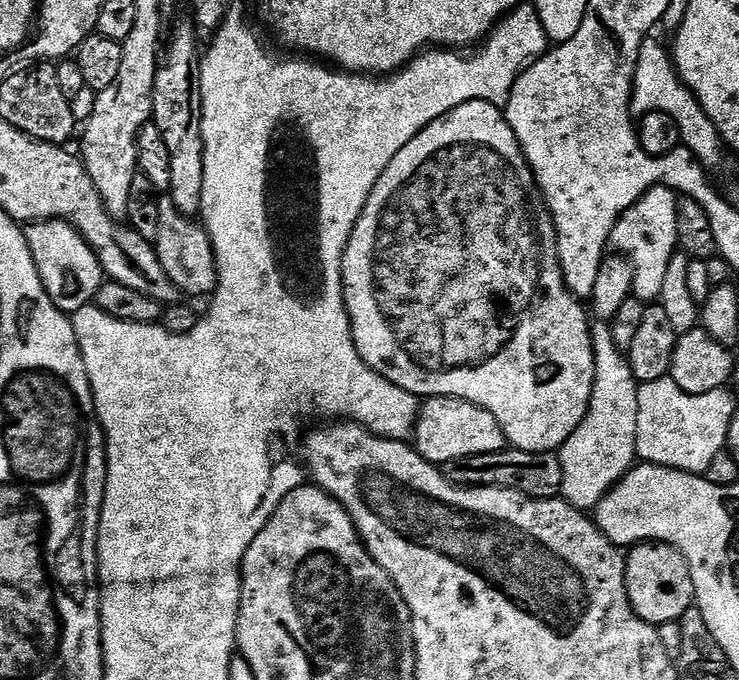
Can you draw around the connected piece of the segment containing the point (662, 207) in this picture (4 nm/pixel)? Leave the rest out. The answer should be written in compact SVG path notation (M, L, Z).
M663 186L650 188L637 204L632 204L630 210L622 213L620 221L614 226L610 244L619 255L632 263L636 270L632 290L637 300L656 302L660 299L666 269L670 267L670 258L678 251L677 203L677 193L671 188Z

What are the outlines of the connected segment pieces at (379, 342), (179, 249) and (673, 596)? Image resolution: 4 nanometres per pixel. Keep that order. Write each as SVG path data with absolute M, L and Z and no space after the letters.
M489 100L466 102L446 114L442 114L442 118L430 122L430 126L426 126L426 130L419 132L413 140L406 142L406 146L402 146L402 150L398 150L398 154L394 154L390 166L386 166L382 178L378 178L378 182L374 186L374 190L370 194L370 198L366 202L362 214L354 226L352 237L344 251L342 274L344 275L344 305L348 308L348 317L352 320L354 346L358 350L360 357L362 357L379 376L385 376L387 380L394 382L394 386L398 386L418 398L453 396L459 400L468 400L472 404L482 406L486 410L490 410L490 414L494 414L494 418L498 418L498 422L504 431L505 441L507 441L511 447L521 448L527 452L556 452L564 445L566 438L570 438L570 434L574 434L574 430L578 430L582 418L586 418L586 410L590 406L592 387L594 386L594 350L592 349L592 324L590 323L590 316L586 311L585 305L577 300L576 295L566 286L564 275L562 274L562 266L558 258L556 227L552 221L552 215L548 212L548 206L544 202L544 196L541 194L538 185L536 185L536 176L532 173L532 167L529 166L528 159L524 157L524 151L520 149L520 143L514 134L514 130L508 125L508 117L502 111L501 105L492 104Z
M170 198L160 202L158 238L154 241L154 247L162 262L162 270L166 270L170 282L174 282L177 293L211 297L216 290L216 255L212 239L199 219L182 214Z
M641 542L627 553L624 562L626 590L632 609L648 624L679 622L696 599L690 566L684 555L663 542Z

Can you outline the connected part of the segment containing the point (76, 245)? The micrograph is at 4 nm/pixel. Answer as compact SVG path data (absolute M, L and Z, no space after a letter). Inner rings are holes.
M37 220L24 228L24 237L30 246L34 266L42 278L42 286L58 310L65 314L75 314L80 308L89 307L95 301L98 290L106 282L104 267L77 228L65 220Z

